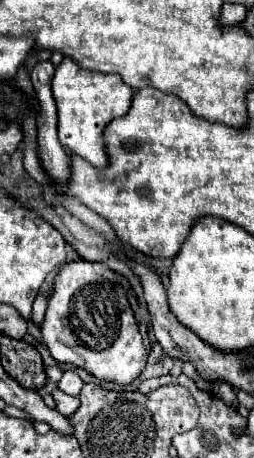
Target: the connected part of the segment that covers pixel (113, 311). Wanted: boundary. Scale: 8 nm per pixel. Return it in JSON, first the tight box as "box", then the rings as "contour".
{"box":[41,258,147,384],"contour":[[[79,258],[63,264],[47,302],[41,340],[59,364],[79,366],[99,380],[131,384],[141,374],[147,352],[125,290],[111,278],[115,278],[115,272],[99,262]]]}

